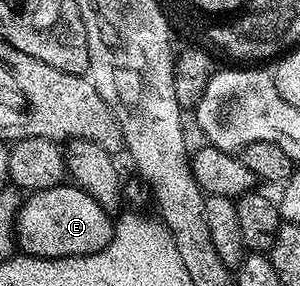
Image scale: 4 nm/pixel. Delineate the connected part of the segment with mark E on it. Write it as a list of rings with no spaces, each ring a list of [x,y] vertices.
[[[59,185],[33,191],[16,213],[16,245],[23,254],[39,259],[97,255],[112,240],[113,216],[75,185]]]

